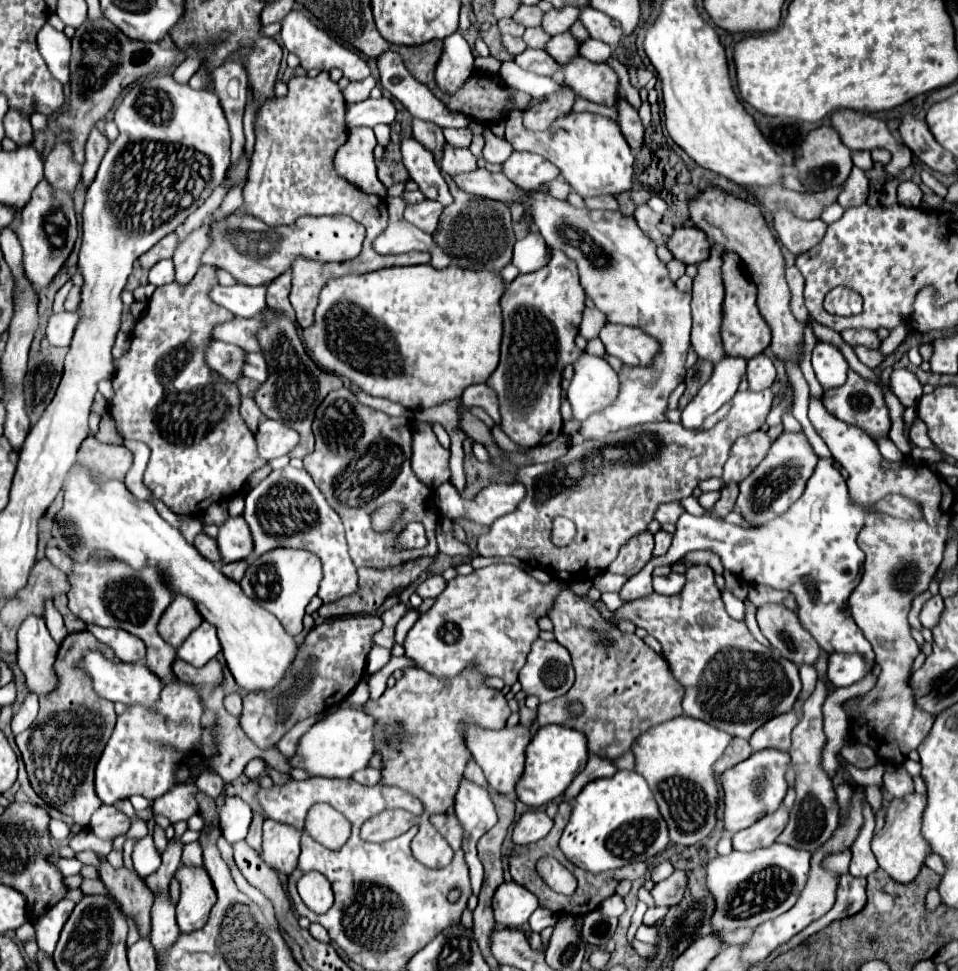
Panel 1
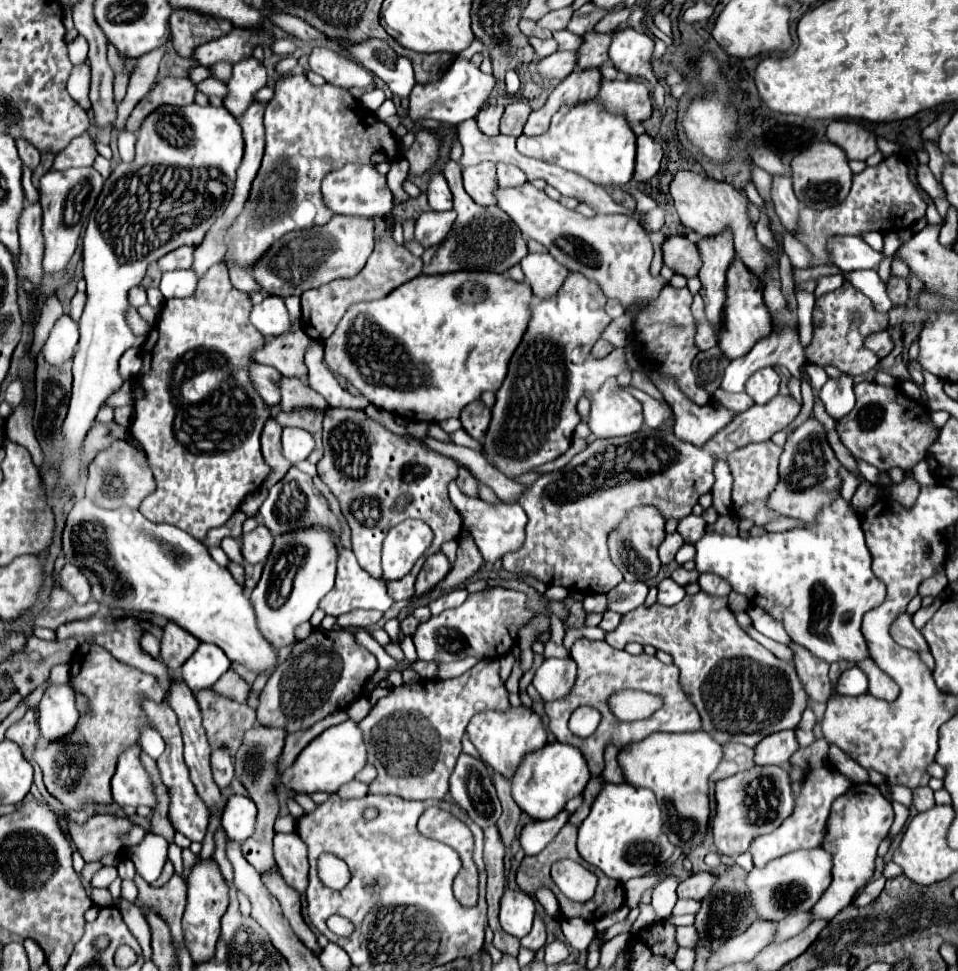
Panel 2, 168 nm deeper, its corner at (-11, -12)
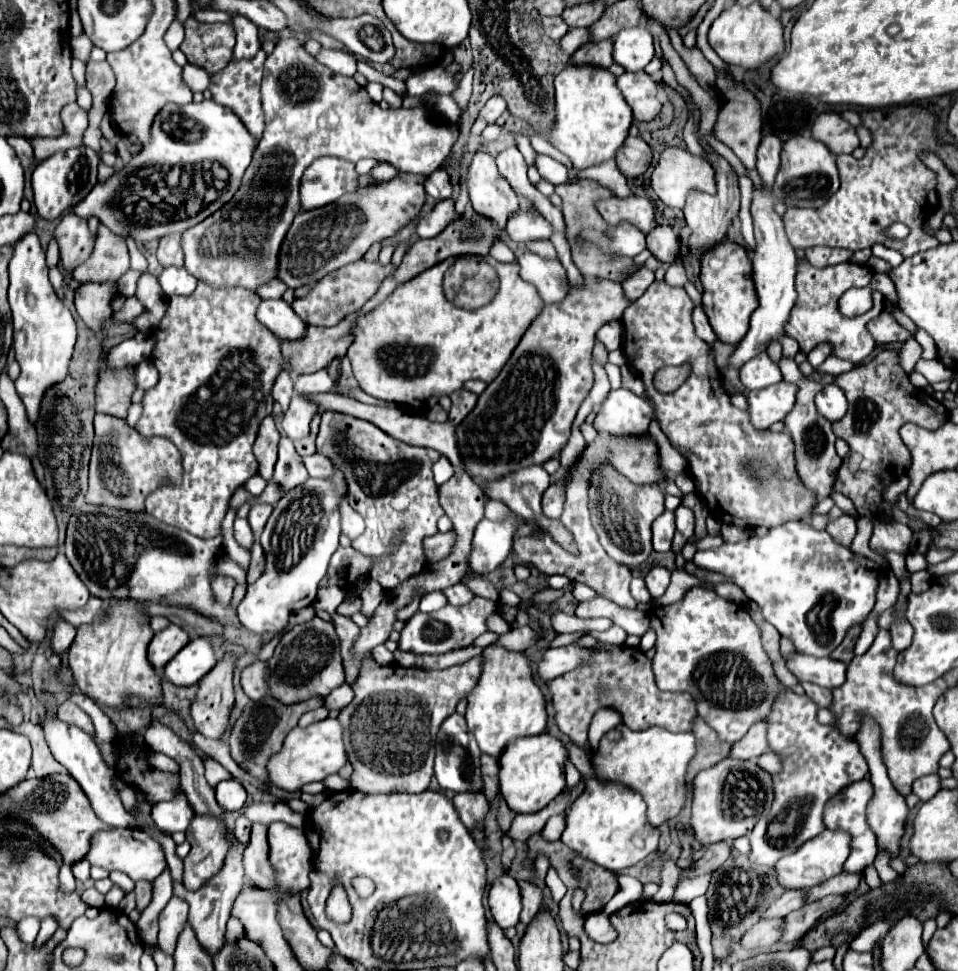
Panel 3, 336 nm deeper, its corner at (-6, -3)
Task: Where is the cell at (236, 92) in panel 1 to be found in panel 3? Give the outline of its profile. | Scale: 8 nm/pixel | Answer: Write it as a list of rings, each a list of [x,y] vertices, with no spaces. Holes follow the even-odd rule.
[[[232,16],[234,18],[234,30],[236,30],[236,48],[240,48],[240,58],[232,58],[232,60],[250,60],[258,54],[260,46],[260,38],[258,38],[258,28],[242,18],[242,16]]]

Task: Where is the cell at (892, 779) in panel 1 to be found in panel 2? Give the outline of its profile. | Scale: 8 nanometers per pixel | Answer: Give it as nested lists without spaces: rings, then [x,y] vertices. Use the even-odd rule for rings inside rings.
[[[919,787],[913,791],[913,807],[917,811],[927,811],[935,805],[935,799],[933,799],[933,789],[931,787]]]

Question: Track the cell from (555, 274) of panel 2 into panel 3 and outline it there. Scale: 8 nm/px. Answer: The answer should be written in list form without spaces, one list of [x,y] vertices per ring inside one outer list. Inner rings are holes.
[[[526,252],[518,258],[518,264],[520,264],[520,276],[526,282],[536,286],[540,298],[546,304],[560,302],[566,296],[566,292],[568,292],[566,270],[556,258],[546,260],[538,254]]]

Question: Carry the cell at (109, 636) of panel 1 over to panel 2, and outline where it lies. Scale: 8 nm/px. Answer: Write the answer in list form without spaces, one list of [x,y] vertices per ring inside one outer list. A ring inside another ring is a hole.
[[[145,633],[143,639],[141,639],[141,647],[143,647],[149,655],[153,655],[153,657],[159,655],[159,645],[161,645],[161,639],[157,639],[153,633]]]

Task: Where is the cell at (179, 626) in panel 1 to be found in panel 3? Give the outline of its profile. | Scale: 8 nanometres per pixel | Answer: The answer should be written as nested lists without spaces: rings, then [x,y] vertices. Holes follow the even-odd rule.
[[[170,624],[166,630],[154,634],[148,646],[148,660],[154,668],[164,668],[188,642],[190,636],[180,626]]]

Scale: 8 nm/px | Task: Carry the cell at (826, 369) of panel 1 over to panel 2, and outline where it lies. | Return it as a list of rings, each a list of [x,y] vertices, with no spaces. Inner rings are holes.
[[[841,375],[839,379],[829,379],[821,393],[819,399],[825,405],[825,411],[839,421],[845,417],[853,407],[855,407],[855,393],[853,393],[853,379],[849,375]]]

